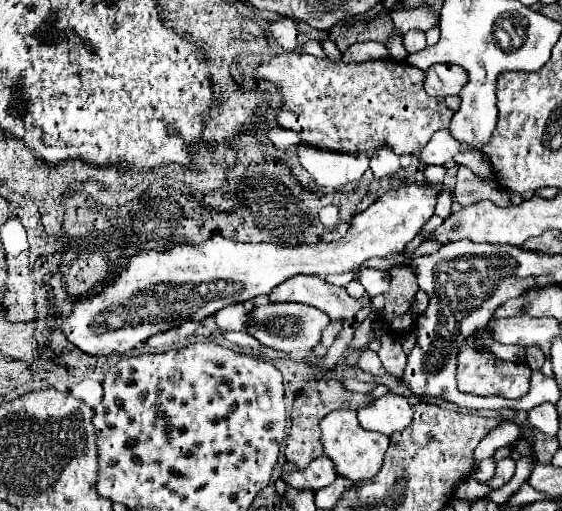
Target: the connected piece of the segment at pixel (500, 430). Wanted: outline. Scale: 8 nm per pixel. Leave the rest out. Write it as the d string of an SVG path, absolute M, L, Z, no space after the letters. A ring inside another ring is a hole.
M505 421L499 427L495 427L475 449L475 461L483 461L487 457L493 457L493 453L499 447L511 447L521 437L521 427L513 421Z

